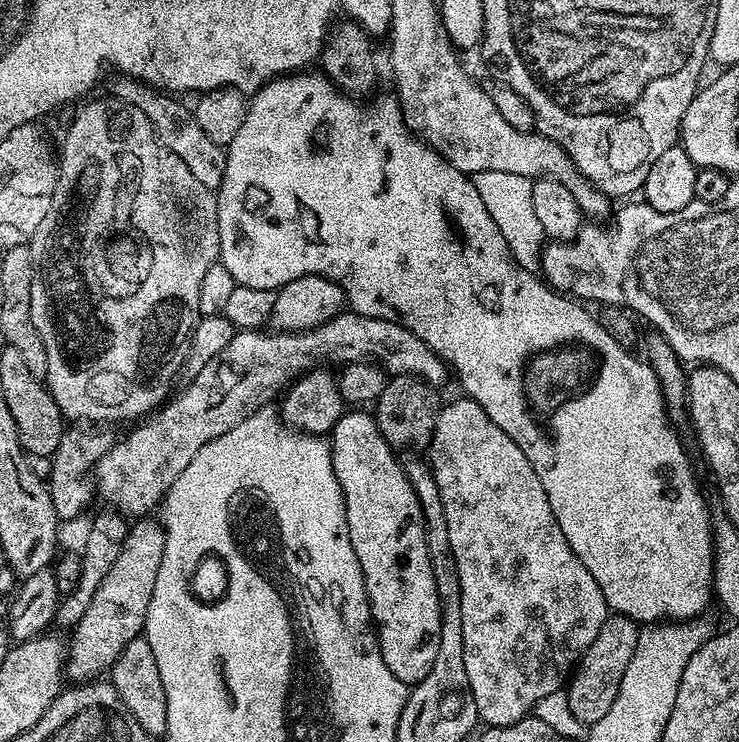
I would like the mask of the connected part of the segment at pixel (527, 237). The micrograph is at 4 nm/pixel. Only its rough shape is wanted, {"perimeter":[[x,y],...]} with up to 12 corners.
{"perimeter":[[491,170],[473,175],[490,218],[524,268],[546,237],[533,181]]}

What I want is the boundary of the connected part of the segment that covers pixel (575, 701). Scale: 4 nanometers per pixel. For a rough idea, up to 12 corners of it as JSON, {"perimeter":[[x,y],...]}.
{"perimeter":[[610,614],[566,684],[590,726],[610,714],[641,625]]}

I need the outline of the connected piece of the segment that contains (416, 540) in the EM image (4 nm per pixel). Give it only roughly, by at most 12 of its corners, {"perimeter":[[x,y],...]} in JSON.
{"perimeter":[[375,415],[332,465],[380,653],[415,686],[440,607],[418,498]]}

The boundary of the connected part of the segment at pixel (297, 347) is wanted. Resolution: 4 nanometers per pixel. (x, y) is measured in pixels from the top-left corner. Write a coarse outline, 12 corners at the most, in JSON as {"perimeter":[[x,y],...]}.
{"perimeter":[[398,322],[240,330],[117,439],[94,492],[161,507],[194,454],[305,372],[359,360],[440,386],[450,369]]}

